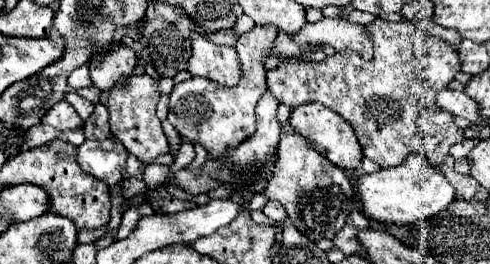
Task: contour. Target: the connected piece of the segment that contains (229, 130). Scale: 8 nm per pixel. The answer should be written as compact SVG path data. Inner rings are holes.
M254 26L250 32L242 34L236 42L236 52L242 64L242 78L236 86L216 86L204 78L190 78L176 84L170 94L168 122L180 132L182 140L200 142L210 156L222 156L228 148L238 146L242 140L256 132L256 102L266 92L266 68L264 62L270 56L272 42L276 40L276 26Z

